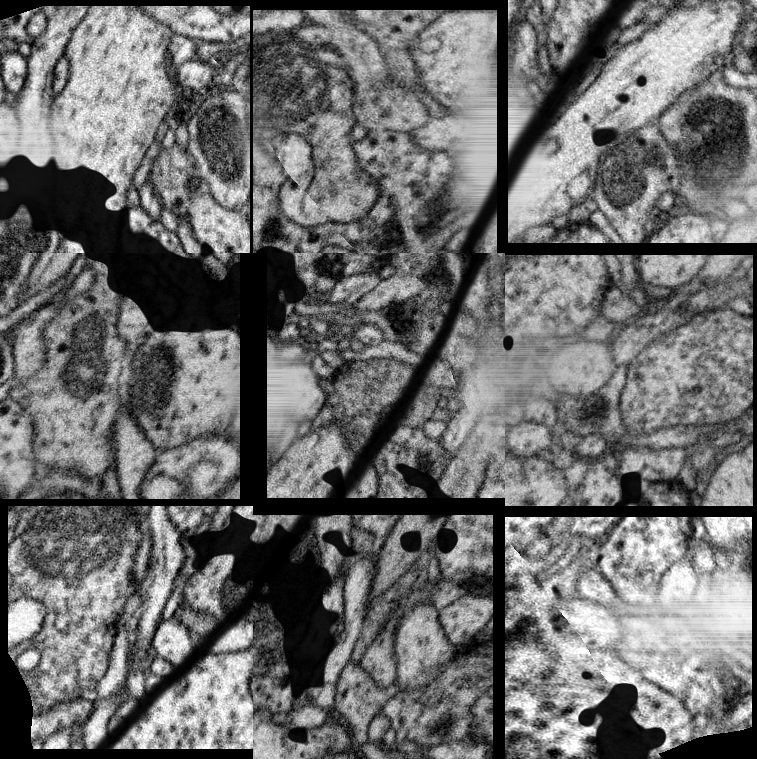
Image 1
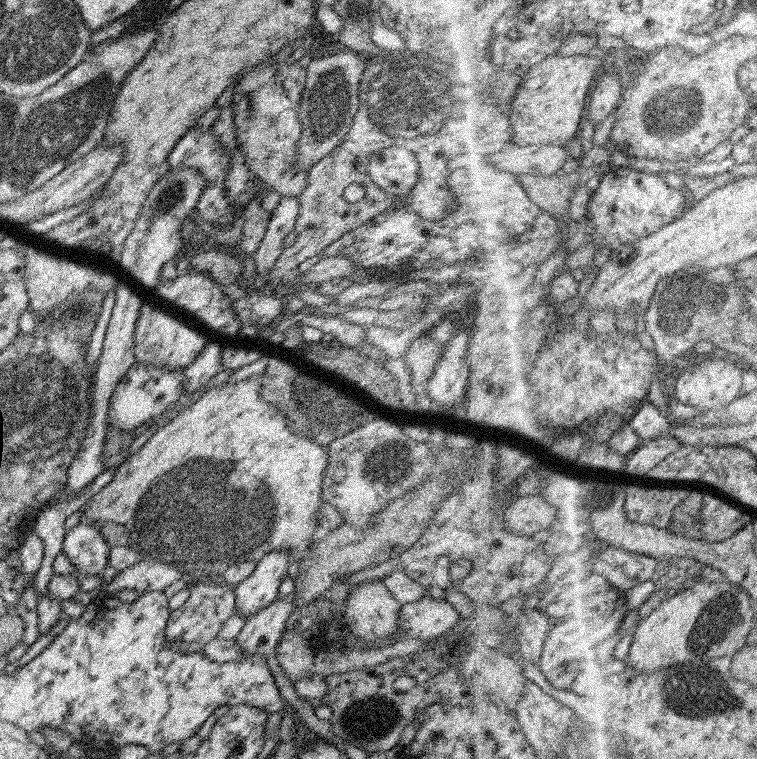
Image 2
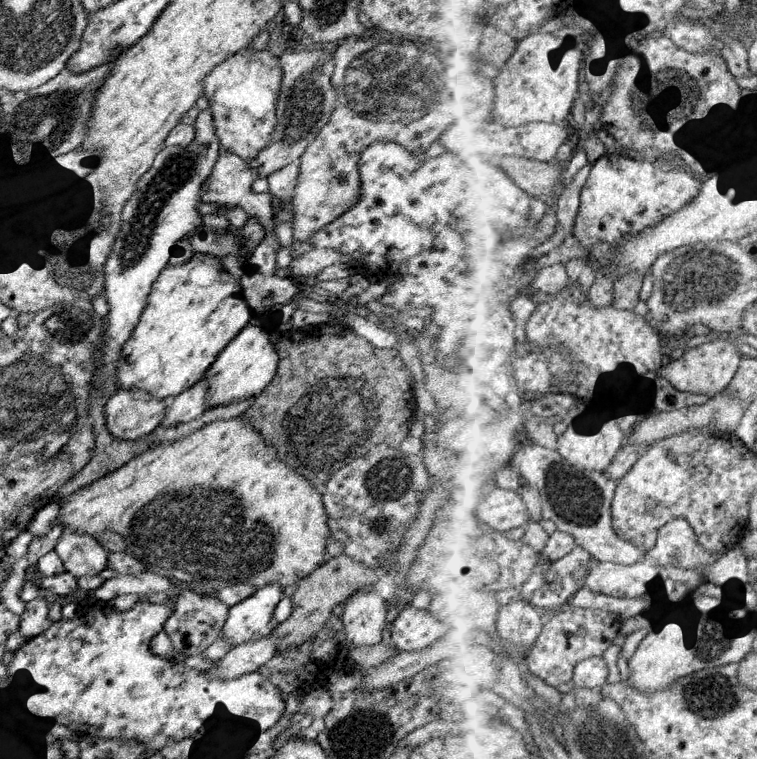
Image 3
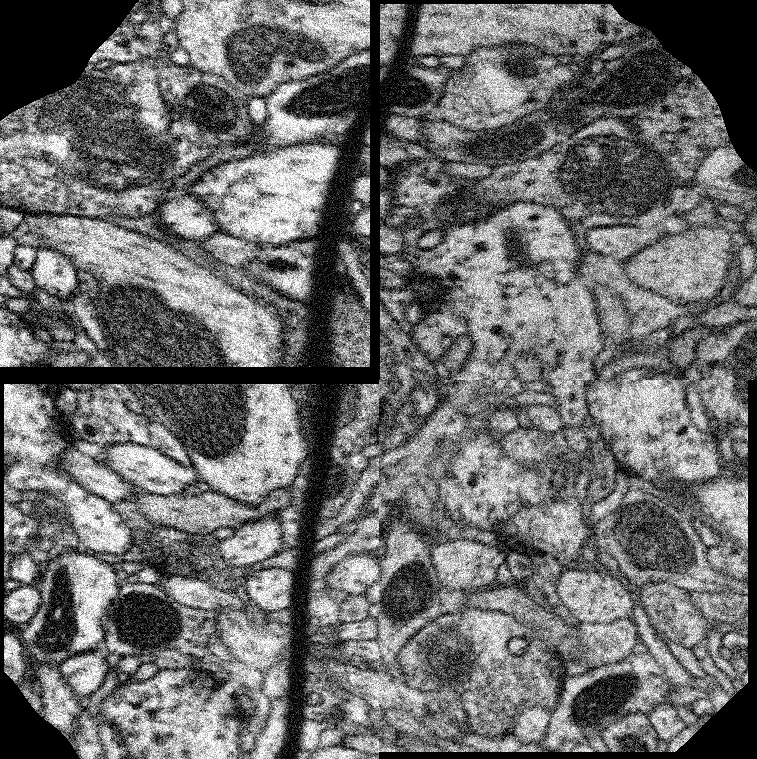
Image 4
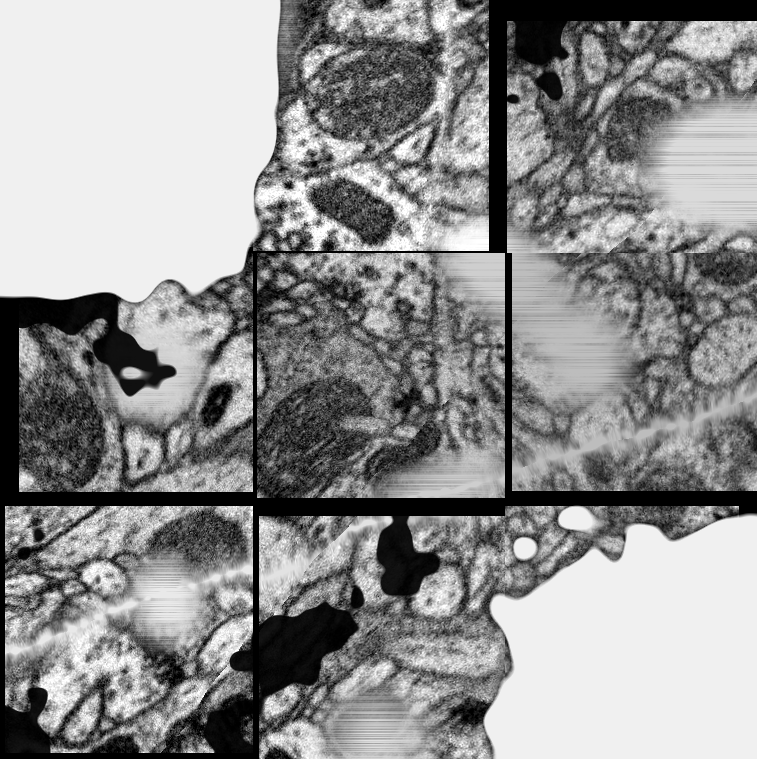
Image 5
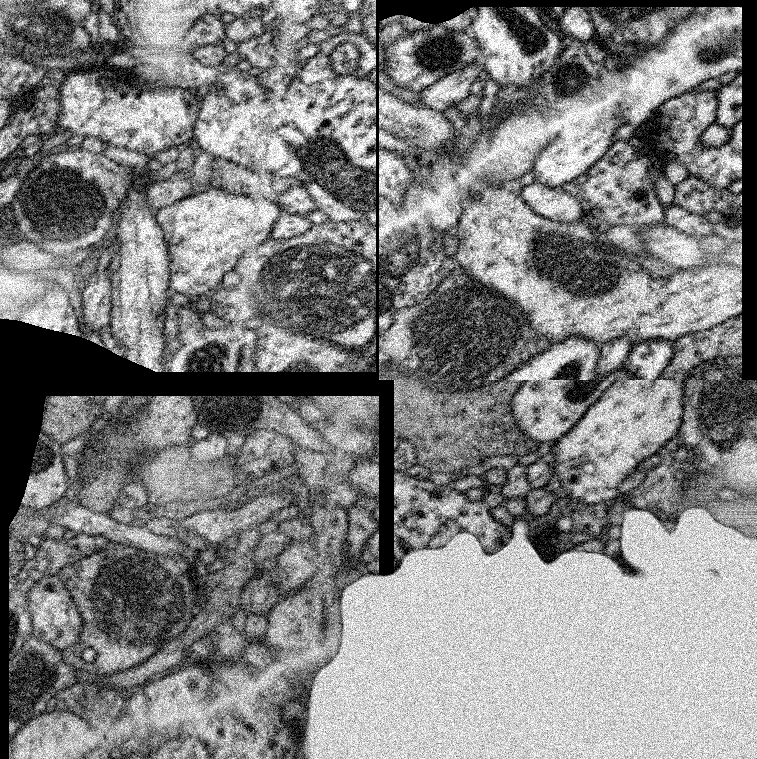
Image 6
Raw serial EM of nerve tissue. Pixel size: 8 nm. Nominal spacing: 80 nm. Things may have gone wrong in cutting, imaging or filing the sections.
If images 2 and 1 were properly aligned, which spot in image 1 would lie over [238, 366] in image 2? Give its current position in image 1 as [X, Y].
[300, 432]

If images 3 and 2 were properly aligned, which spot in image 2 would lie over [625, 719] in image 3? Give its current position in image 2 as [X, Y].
[613, 715]

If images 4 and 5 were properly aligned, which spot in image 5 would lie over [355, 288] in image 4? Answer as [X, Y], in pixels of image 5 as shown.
[325, 328]

